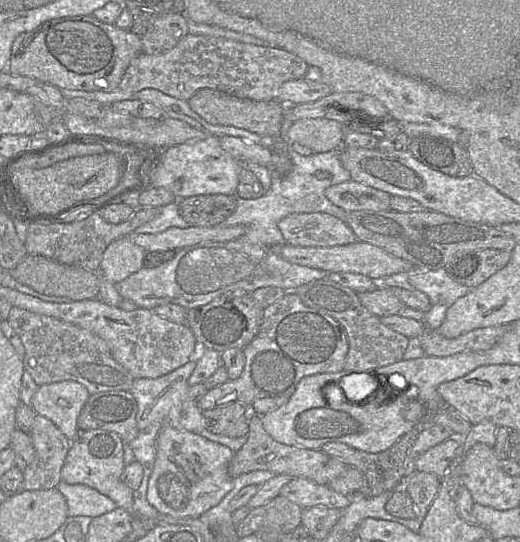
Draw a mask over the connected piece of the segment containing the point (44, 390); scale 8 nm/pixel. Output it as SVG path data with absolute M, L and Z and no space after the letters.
M60 381L39 386L32 398L31 407L36 414L52 421L58 429L73 442L80 434L78 417L90 397L88 390L75 381Z

